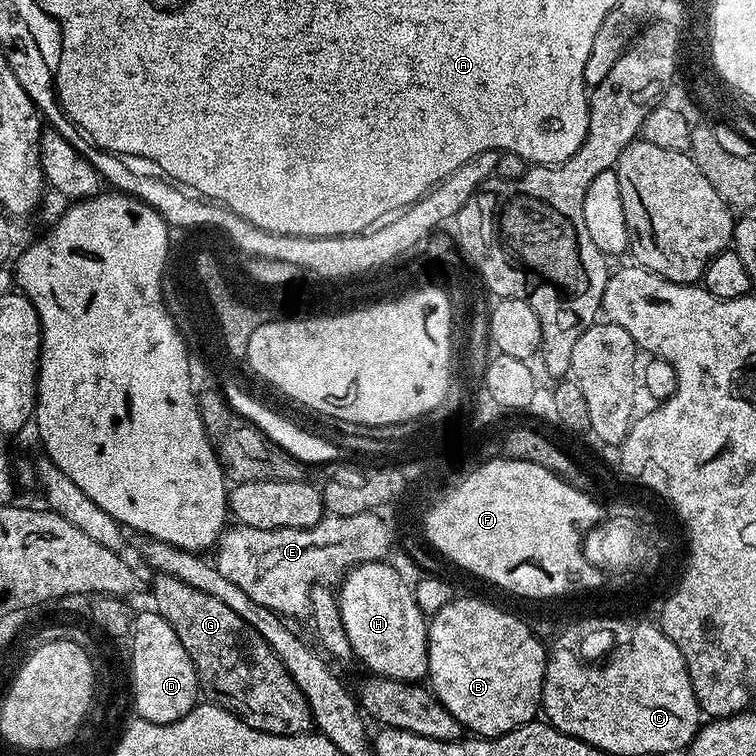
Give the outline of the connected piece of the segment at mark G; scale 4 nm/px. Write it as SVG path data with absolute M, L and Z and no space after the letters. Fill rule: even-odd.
M157 573L153 579L153 607L178 634L179 642L194 662L197 685L203 695L205 692L205 697L211 703L219 705L224 711L234 713L251 729L262 733L299 736L305 735L313 727L311 710L302 690L298 688L289 671L282 665L281 659L274 654L273 648L262 638L258 630L250 626L230 606L223 605L218 598L203 594L202 590L195 590L176 576Z

